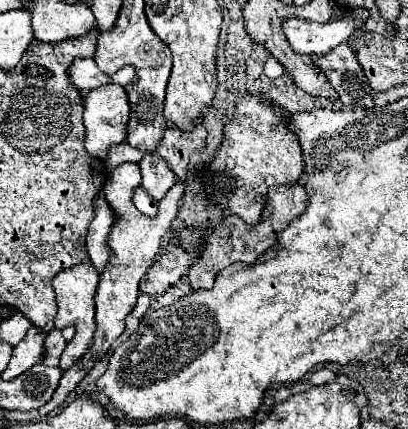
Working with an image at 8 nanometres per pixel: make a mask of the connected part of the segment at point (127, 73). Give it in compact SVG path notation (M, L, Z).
M128 64L128 66L122 66L122 68L112 76L104 76L104 84L106 84L106 82L112 82L112 84L119 84L125 87L130 82L135 81L136 78L136 68L134 68L132 64Z

